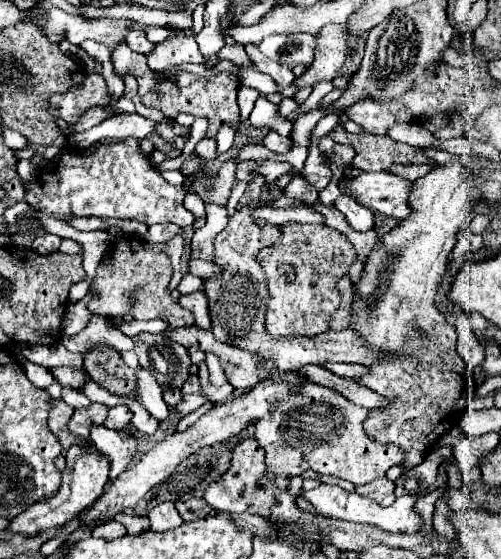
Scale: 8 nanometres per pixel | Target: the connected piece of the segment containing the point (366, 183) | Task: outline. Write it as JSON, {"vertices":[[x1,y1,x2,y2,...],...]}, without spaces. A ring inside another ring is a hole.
{"vertices":[[389,170,375,174,359,174,351,178,349,188,357,196,357,202,363,206,371,206,393,220,405,220,411,216,409,194,415,182,403,176,397,176]]}

